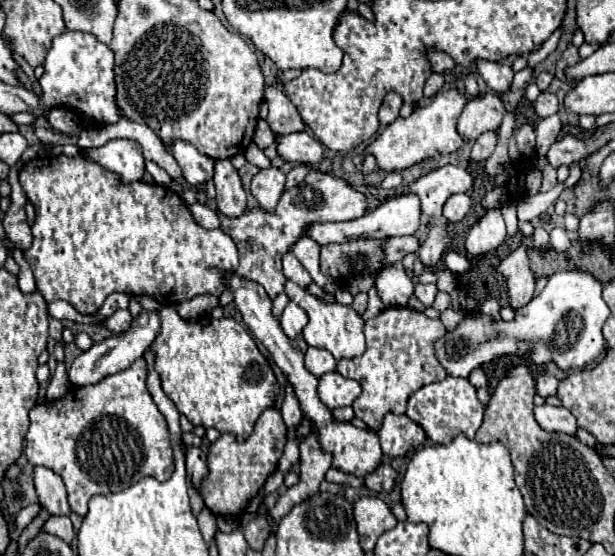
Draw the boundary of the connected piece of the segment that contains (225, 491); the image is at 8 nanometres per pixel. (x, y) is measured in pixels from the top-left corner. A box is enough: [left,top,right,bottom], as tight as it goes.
[202,409,286,517]

